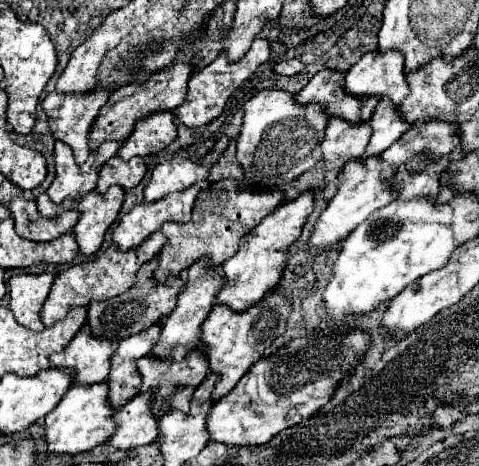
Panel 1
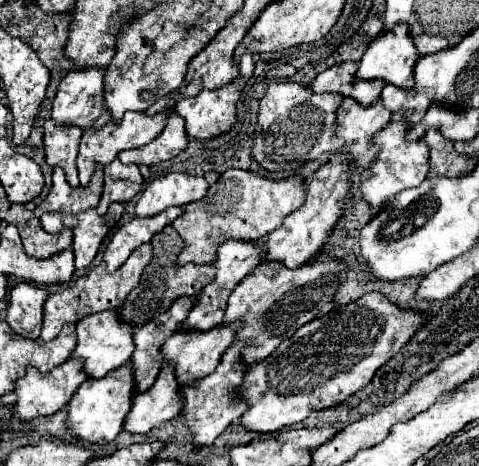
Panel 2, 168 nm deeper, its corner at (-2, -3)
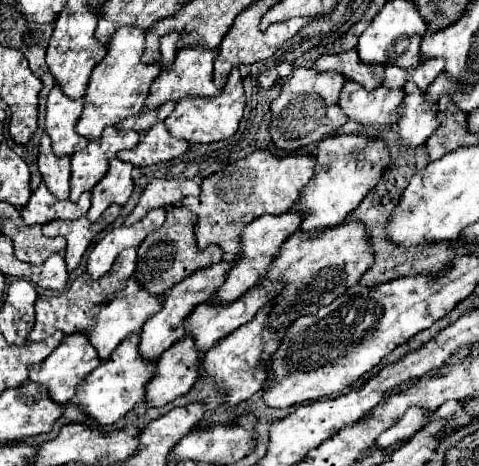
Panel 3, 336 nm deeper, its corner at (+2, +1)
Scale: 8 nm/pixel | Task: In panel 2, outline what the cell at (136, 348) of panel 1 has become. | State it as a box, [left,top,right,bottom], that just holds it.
[132,299,194,391]

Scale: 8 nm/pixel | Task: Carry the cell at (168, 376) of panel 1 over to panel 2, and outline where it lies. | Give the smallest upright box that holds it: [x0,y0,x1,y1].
[162,327,234,385]

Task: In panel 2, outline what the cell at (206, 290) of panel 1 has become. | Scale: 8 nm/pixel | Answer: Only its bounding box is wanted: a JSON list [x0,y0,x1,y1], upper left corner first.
[184,239,262,331]

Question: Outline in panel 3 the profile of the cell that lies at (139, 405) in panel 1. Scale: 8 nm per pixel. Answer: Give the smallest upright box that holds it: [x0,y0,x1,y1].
[146,335,200,407]

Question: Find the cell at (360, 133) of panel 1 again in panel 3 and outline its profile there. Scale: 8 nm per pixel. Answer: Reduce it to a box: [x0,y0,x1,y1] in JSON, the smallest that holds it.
[338,81,402,131]

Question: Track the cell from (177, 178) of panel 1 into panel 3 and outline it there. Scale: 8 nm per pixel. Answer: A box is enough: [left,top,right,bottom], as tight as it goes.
[124,179,200,225]

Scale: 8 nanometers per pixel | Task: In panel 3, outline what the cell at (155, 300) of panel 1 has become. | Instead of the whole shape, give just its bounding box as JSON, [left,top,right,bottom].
[134,205,222,297]

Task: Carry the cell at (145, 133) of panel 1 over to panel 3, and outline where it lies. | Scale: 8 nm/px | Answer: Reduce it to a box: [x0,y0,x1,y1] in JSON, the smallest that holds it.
[116,121,188,167]

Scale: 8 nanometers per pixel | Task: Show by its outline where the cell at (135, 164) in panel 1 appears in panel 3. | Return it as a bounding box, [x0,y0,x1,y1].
[88,157,134,221]

